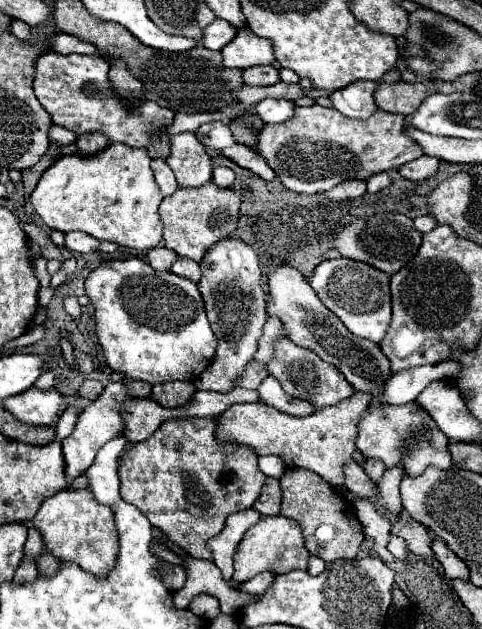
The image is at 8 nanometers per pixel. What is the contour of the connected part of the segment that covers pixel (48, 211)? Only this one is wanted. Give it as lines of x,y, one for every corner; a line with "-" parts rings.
108,146
96,158
64,156
54,162
40,178
30,196
34,210
44,224
60,232
86,232
96,240
110,240
126,248
146,250
162,242
162,222
158,206
162,194
156,186
148,152
128,146

